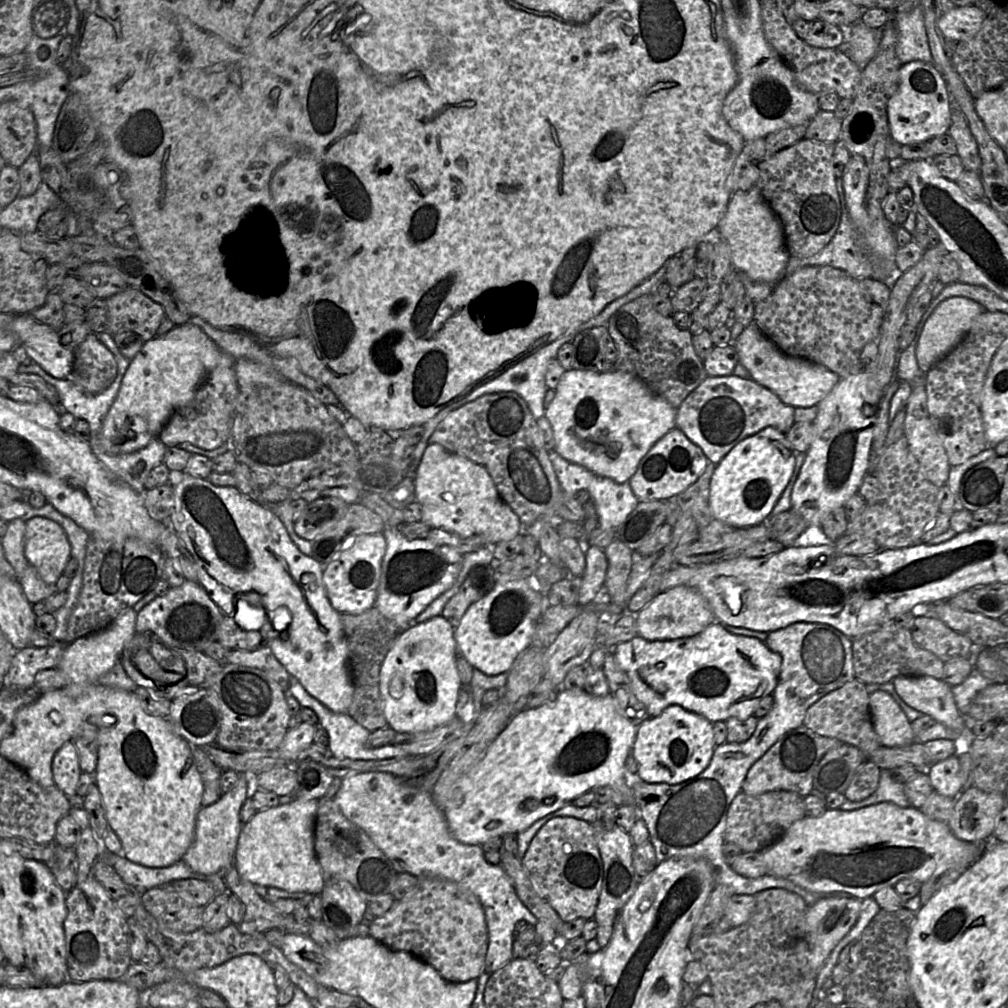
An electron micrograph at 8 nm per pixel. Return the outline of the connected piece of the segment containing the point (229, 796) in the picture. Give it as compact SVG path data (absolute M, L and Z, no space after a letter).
M240 774L236 785L209 806L202 807L196 816L195 836L182 861L194 872L210 875L225 872L234 862L235 851L242 828L239 813L248 797L249 778L254 775Z

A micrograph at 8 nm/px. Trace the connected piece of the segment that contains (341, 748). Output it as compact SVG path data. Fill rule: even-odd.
M291 676L290 685L287 693L293 695L302 707L312 709L317 717L318 722L328 732L329 742L328 747L333 753L333 757L338 759L354 759L354 760L381 760L396 757L409 756L403 749L393 746L384 745L380 747L368 747L367 739L370 735L370 731L357 723L347 713L336 713L327 708L324 704L311 696L304 687Z

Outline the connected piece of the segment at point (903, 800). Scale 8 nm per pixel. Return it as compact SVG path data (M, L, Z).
M882 769L878 788L871 796L857 802L846 800L839 809L853 811L883 802L909 808L911 804L905 795L904 787L905 784L898 783L892 778L890 770Z

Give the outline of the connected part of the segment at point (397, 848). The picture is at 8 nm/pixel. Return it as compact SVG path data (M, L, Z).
M374 771L346 775L342 778L333 800L348 820L367 833L387 856L397 873L407 872L416 877L449 880L466 887L477 897L484 909L488 929L488 949L483 969L486 973L486 986L490 975L513 959L512 948L516 923L523 920L535 927L538 921L517 896L511 880L501 865L488 863L480 845L464 844L451 835L443 812L434 803L431 793L405 786L390 773Z

